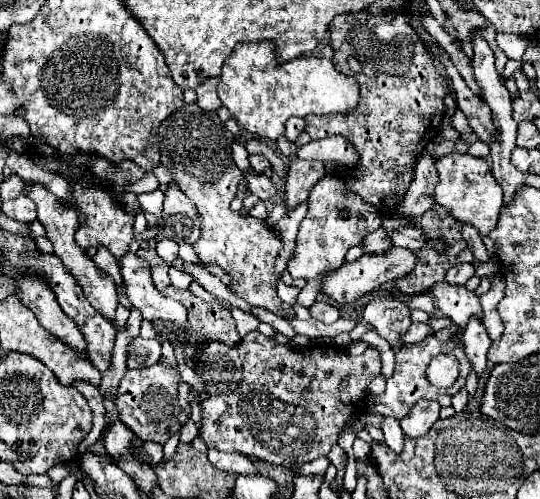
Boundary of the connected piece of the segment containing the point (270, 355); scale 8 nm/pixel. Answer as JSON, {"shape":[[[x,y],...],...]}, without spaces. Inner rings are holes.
{"shape":[[[259,330],[243,336],[237,350],[245,368],[239,390],[201,402],[199,438],[209,448],[241,452],[281,466],[327,456],[349,416],[365,406],[367,388],[381,372],[375,348],[361,356],[349,356],[333,344],[295,350],[263,336]],[[343,376],[349,376],[347,390],[339,388]]]}

